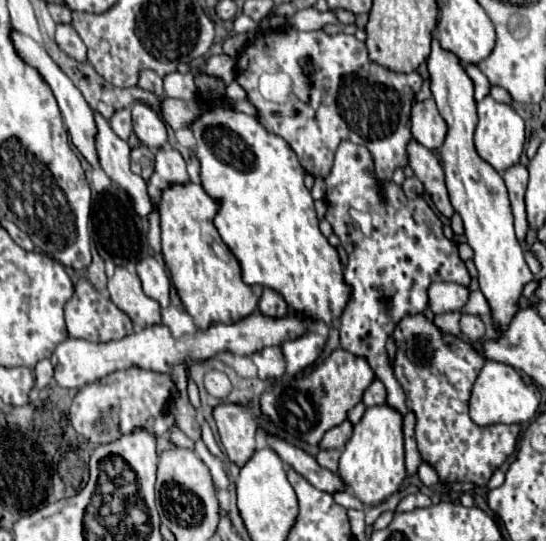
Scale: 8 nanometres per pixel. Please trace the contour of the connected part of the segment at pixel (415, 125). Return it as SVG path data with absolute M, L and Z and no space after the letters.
M427 99L427 101L413 105L411 133L413 133L413 139L417 139L421 145L425 145L431 151L435 151L443 145L447 125L445 125L443 117L439 115L433 99Z

